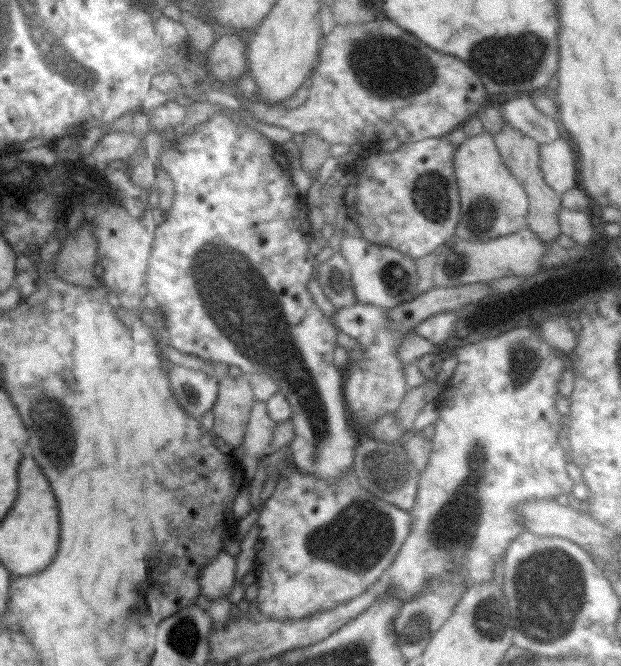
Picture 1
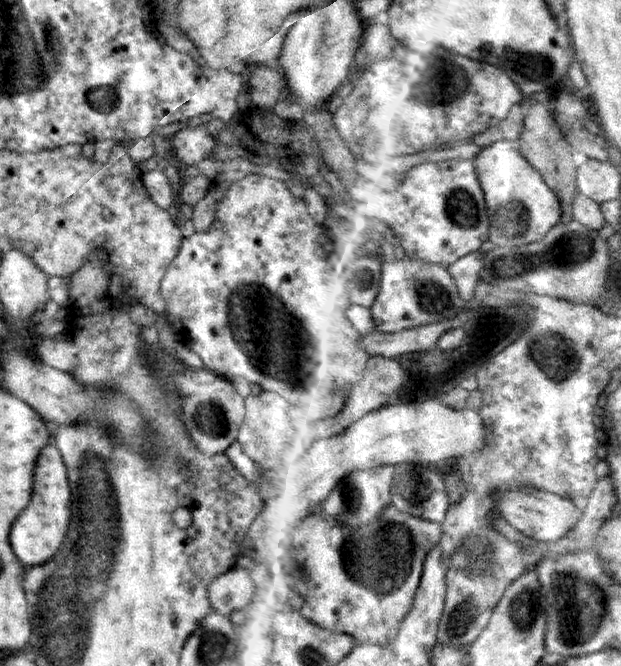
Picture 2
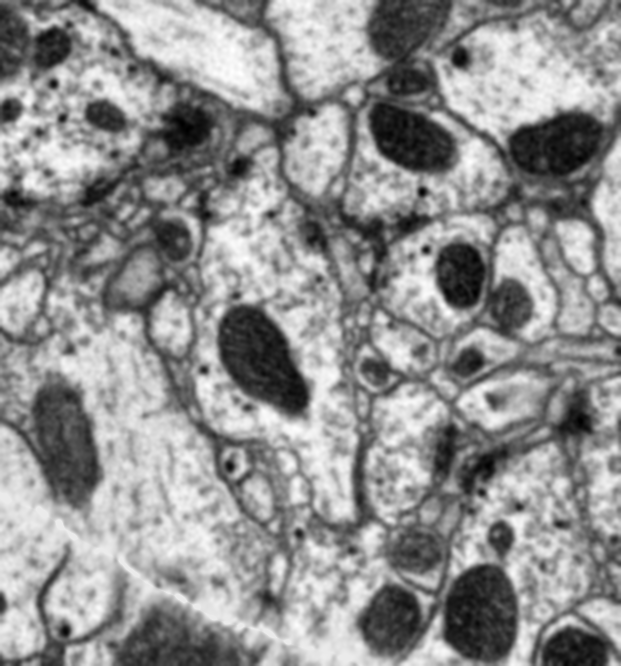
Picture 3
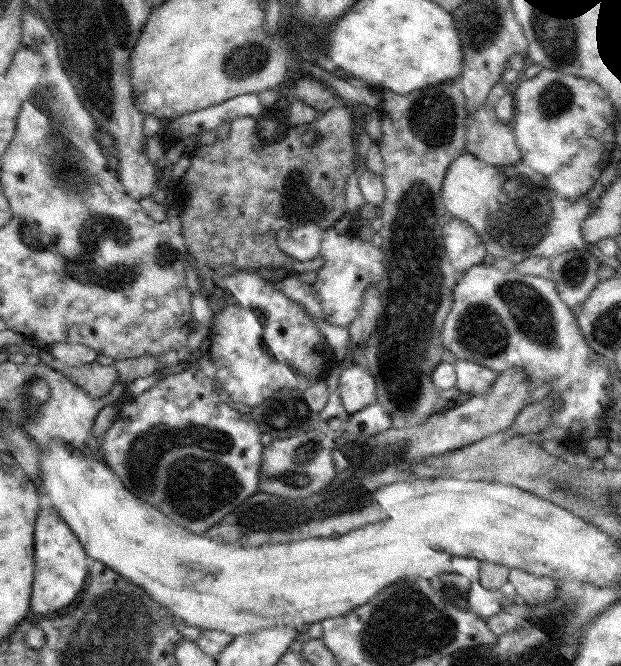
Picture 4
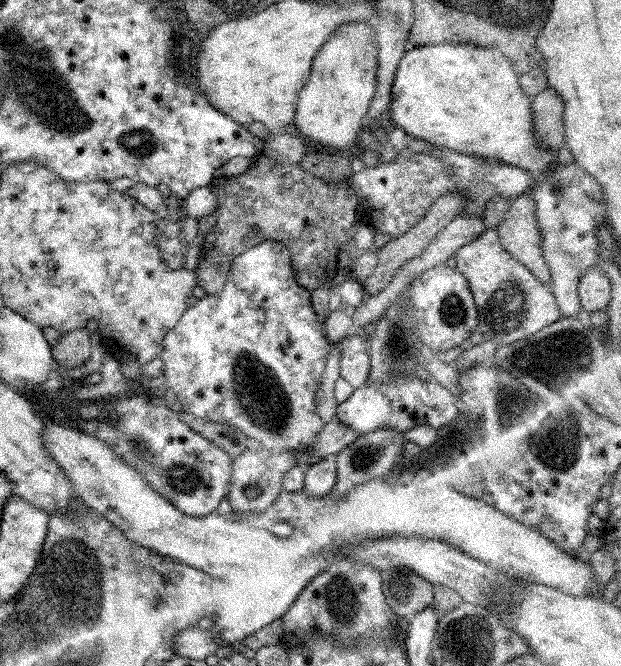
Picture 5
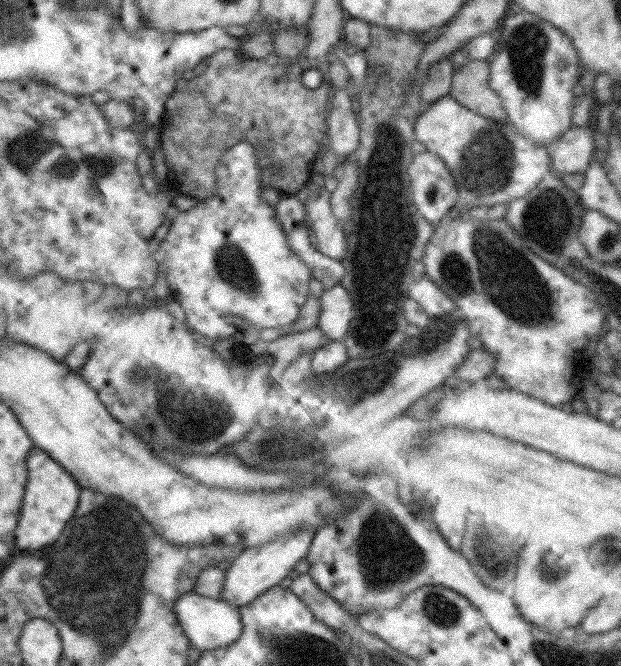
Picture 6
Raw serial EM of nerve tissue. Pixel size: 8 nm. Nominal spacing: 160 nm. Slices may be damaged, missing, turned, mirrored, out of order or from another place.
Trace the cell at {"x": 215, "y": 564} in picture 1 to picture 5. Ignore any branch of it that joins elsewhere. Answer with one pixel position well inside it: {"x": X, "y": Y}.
{"x": 191, "y": 644}

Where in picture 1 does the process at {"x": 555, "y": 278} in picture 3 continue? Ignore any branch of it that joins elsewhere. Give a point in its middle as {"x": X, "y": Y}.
{"x": 521, "y": 155}

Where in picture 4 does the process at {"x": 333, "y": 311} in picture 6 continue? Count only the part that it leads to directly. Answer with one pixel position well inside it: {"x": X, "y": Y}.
{"x": 357, "y": 389}

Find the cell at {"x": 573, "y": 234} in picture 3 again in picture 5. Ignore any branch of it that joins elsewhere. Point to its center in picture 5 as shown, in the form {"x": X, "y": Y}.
{"x": 595, "y": 287}

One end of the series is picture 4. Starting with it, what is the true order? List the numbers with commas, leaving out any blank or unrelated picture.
4, 6, 5, 2, 1, 3

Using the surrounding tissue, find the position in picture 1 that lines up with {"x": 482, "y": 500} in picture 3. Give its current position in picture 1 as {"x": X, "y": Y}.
{"x": 453, "y": 416}

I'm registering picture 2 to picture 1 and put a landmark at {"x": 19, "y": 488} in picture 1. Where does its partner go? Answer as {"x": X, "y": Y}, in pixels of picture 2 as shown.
{"x": 41, "y": 489}

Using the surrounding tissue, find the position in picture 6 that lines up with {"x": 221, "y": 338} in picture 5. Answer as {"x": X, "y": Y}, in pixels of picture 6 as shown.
{"x": 201, "y": 243}

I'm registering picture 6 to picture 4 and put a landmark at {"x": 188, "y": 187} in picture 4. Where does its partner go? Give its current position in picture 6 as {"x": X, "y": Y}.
{"x": 168, "y": 118}

